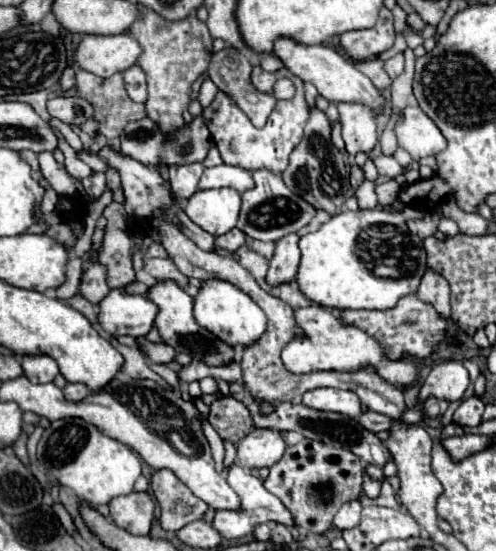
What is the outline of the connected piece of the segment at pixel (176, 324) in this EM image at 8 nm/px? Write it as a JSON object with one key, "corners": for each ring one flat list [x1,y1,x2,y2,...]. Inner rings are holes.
{"corners":[[158,282,148,290,148,298,160,308,154,326,158,328,162,340,170,344,176,352,190,354,192,358,208,366,230,366,234,362,234,348,220,338,210,336,206,328,196,324,196,320,192,318,192,298,176,282]]}

